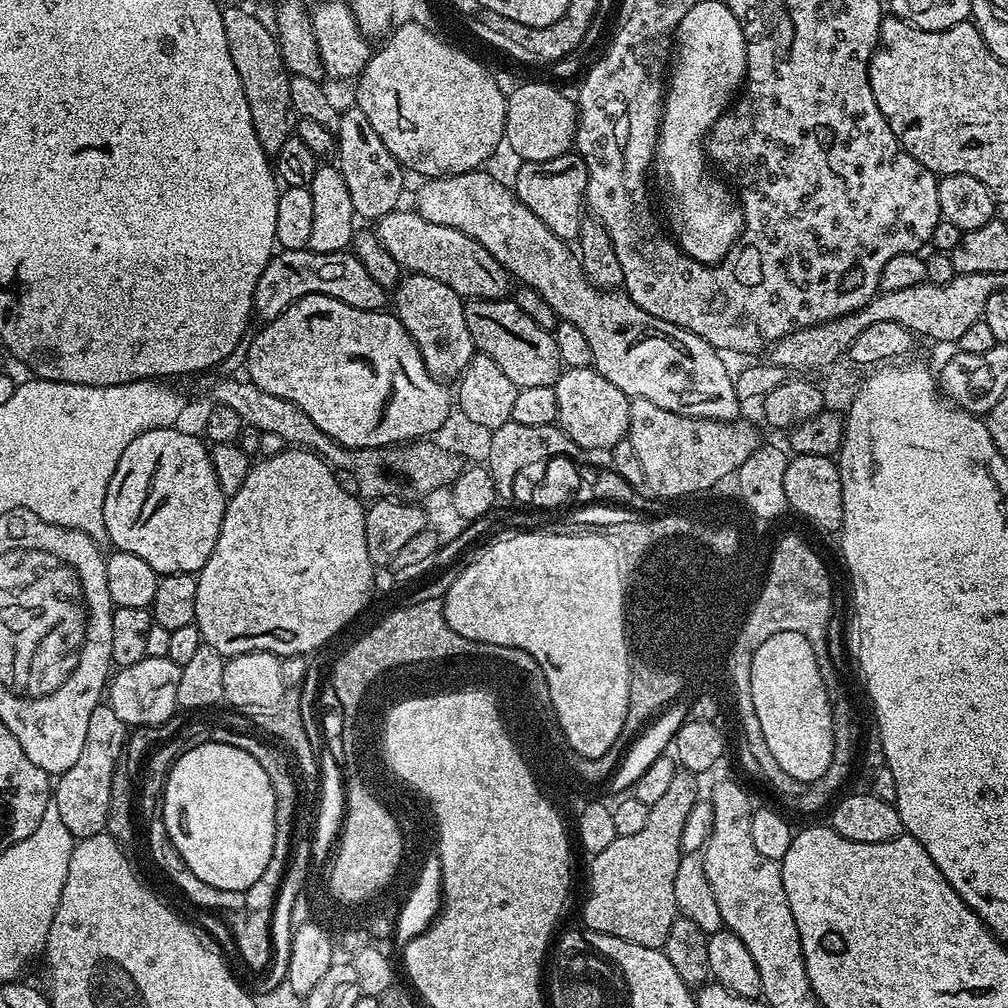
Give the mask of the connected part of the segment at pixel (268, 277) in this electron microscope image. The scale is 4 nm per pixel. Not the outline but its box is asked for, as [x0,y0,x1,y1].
[252,248,386,322]

